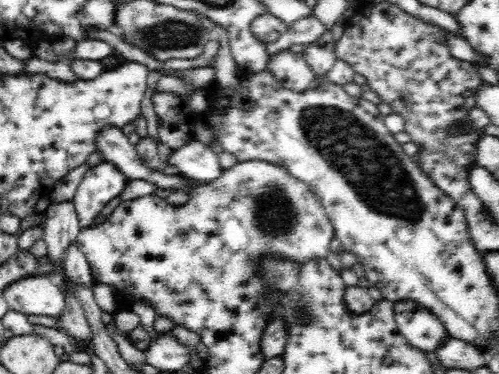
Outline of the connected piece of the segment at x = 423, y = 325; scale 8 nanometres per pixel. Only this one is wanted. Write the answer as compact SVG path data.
M396 300L394 318L405 340L424 352L434 352L442 340L449 336L442 321L414 301Z

